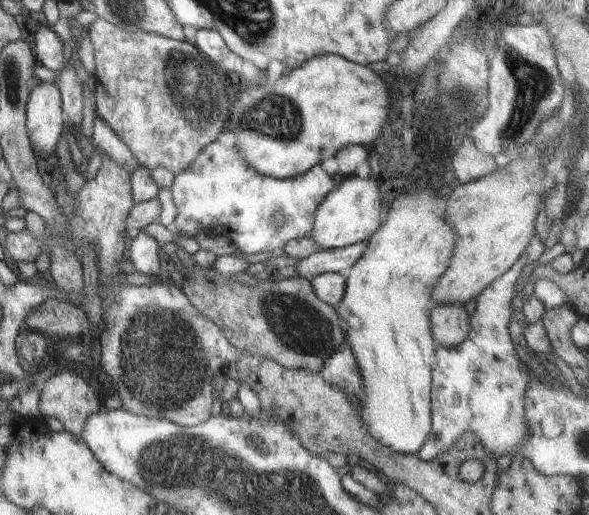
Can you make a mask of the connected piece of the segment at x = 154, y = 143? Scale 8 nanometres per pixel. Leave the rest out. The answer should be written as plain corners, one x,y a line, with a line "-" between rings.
101,16
94,20
94,23
91,24
88,29
95,52
96,68
93,74
96,86
96,100
99,107
95,114
97,114
98,117
102,117
102,119
110,125
110,128
122,139
122,142
130,148
130,152
132,152
134,158
138,160
140,165
147,166
148,169
168,168
175,176
182,172
182,170
189,168
190,164
194,163
194,159
198,157
198,153
200,153
206,145
216,141
220,130
224,130
226,112
228,112
228,108
230,108
230,96
226,96
226,88
224,88
224,84
222,84
222,80
220,80
222,72
218,74
214,69
216,64
210,61
204,53
200,52
200,50
196,48
196,45
192,45
187,41
173,40
172,38
151,34
150,32
122,28
118,25
115,26
104,18
101,18

